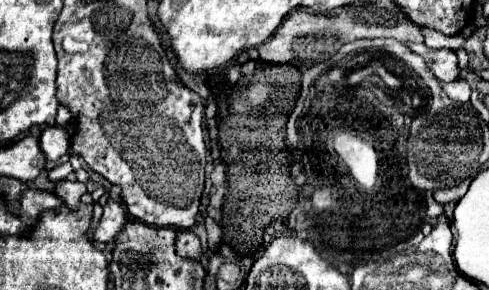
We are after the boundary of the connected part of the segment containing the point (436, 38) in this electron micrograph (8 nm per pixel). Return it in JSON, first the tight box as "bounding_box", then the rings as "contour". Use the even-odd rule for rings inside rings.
{"bounding_box":[424,28,464,50],"contour":[[[426,28],[424,36],[426,36],[426,40],[424,40],[426,46],[432,46],[432,48],[452,48],[452,50],[456,50],[456,48],[462,48],[464,46],[464,38],[460,34],[446,36],[446,34],[438,32],[438,30]]]}

